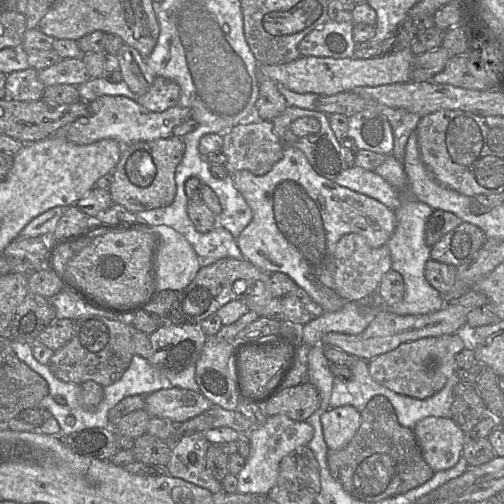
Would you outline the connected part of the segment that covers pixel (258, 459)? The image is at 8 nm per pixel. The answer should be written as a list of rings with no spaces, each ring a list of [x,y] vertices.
[[[277,414],[267,417],[265,423],[250,433],[251,448],[243,469],[237,476],[239,494],[267,495],[276,484],[280,463],[284,457],[300,446],[307,446],[313,438],[314,429],[307,421],[295,421]]]

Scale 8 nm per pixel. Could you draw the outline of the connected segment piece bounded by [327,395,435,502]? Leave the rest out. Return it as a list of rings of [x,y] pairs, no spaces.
[[[374,396],[361,412],[361,425],[352,440],[341,449],[328,449],[327,462],[332,477],[354,498],[378,502],[404,494],[434,475],[425,461],[414,431],[402,426],[385,396]]]

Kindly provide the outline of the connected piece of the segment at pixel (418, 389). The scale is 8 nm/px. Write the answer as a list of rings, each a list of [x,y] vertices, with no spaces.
[[[458,333],[427,337],[400,344],[397,348],[376,356],[368,362],[371,377],[390,390],[417,399],[440,391],[455,373],[456,355],[465,347]]]

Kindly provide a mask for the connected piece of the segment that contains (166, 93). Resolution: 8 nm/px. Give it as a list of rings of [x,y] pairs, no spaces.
[[[156,76],[148,91],[137,97],[137,102],[152,112],[163,112],[178,105],[180,87],[172,79]]]

